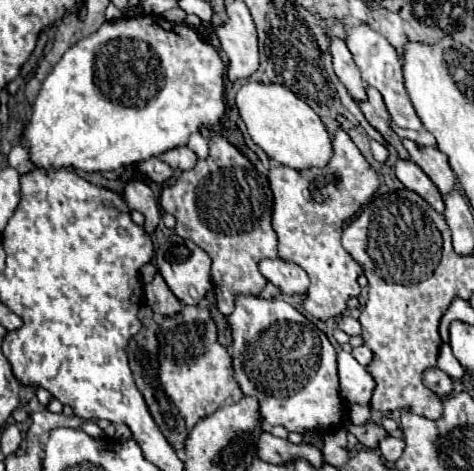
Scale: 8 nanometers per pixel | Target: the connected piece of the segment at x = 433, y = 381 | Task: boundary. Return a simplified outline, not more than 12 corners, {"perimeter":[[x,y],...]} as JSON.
{"perimeter":[[428,369],[423,382],[438,395],[450,395],[454,381],[440,369]]}

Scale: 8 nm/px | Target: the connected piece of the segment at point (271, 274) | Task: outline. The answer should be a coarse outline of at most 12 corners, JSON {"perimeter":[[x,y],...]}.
{"perimeter":[[266,259],[260,273],[284,295],[306,295],[308,275],[296,263]]}

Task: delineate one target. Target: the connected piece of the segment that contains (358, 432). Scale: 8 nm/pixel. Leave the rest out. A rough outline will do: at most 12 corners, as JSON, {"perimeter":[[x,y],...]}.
{"perimeter":[[346,425],[346,429],[368,449],[388,437],[382,425]]}

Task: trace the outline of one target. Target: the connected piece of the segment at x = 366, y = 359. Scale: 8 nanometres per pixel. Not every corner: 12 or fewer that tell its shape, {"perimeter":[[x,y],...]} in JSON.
{"perimeter":[[366,345],[354,347],[352,355],[358,363],[370,365],[374,353]]}

